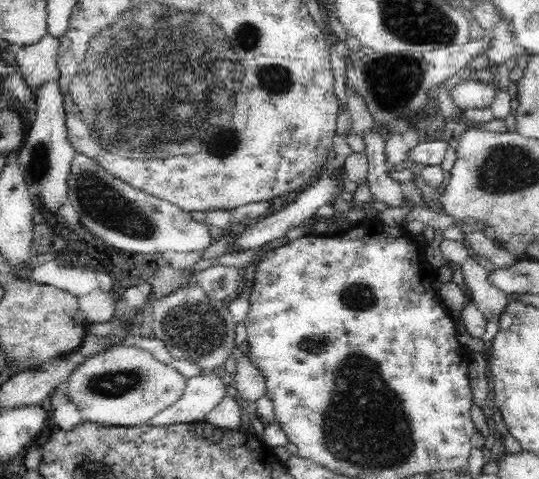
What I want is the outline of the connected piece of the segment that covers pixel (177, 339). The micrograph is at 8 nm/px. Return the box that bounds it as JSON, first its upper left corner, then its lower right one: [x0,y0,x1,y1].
[148,286,235,374]

